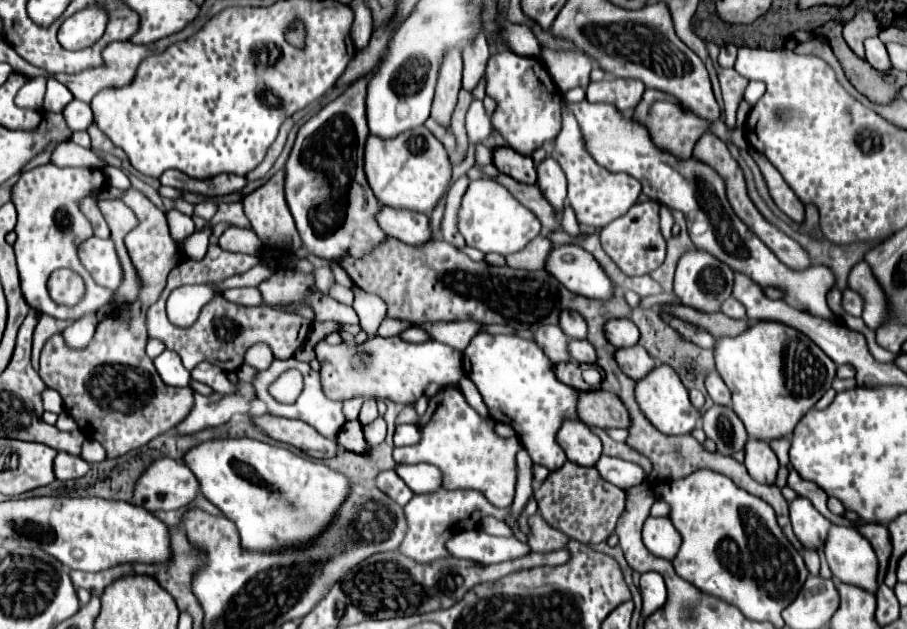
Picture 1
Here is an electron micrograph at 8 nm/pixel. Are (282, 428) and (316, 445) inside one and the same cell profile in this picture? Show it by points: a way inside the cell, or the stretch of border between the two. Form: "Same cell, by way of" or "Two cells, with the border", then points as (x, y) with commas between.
Same cell, by way of (299, 437)

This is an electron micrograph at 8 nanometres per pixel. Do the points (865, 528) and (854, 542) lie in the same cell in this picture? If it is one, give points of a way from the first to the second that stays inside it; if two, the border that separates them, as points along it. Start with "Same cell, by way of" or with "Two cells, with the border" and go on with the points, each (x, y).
Two cells, with the border (856, 528), (870, 542), (870, 545), (872, 545), (872, 549), (874, 549), (874, 551), (876, 552), (879, 563), (877, 580), (879, 580), (880, 583)

